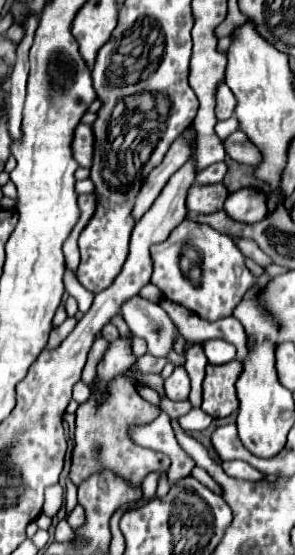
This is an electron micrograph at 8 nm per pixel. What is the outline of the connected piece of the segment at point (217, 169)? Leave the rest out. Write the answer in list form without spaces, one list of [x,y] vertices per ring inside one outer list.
[[[214,163],[214,165],[206,167],[204,171],[200,171],[200,173],[196,175],[196,181],[198,181],[200,185],[222,183],[222,179],[224,179],[224,175],[226,175],[226,171],[228,171],[226,163]]]

